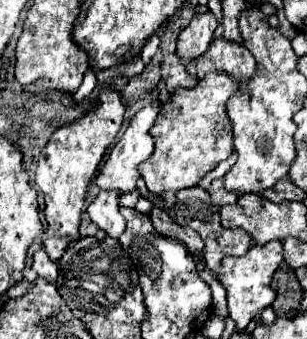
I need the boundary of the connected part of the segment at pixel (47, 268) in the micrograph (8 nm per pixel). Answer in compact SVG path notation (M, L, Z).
M43 248L37 250L33 256L33 270L45 280L51 280L51 282L57 280L57 262L53 262Z

